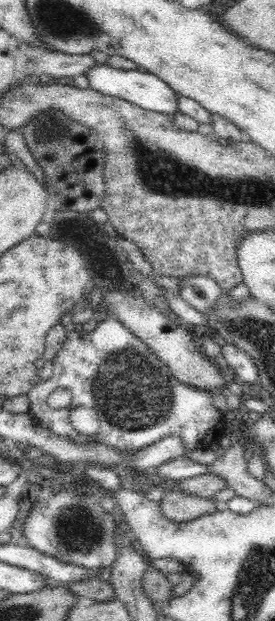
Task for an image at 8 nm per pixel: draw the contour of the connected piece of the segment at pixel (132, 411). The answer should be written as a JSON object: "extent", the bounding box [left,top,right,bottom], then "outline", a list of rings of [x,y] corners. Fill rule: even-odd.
{"extent":[28,317,226,452],"outline":[[[108,317],[101,321],[95,330],[80,338],[75,331],[67,332],[62,350],[52,360],[53,375],[47,380],[41,380],[28,392],[28,412],[42,428],[74,442],[103,442],[115,446],[121,452],[136,452],[144,446],[150,446],[167,436],[178,436],[182,439],[182,445],[188,450],[205,448],[217,443],[224,436],[226,419],[212,402],[212,392],[182,384],[174,380],[172,372],[164,366],[164,363],[150,351],[148,345],[138,337],[134,337],[118,320]],[[56,388],[68,388],[72,393],[69,405],[65,408],[52,409],[46,402],[48,396]],[[73,408],[91,408],[97,412],[101,425],[98,432],[92,435],[84,435],[73,431],[70,426],[70,410]]]}

